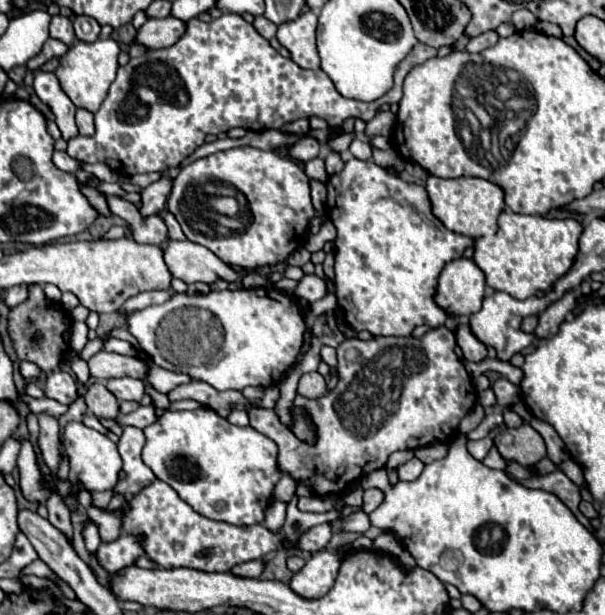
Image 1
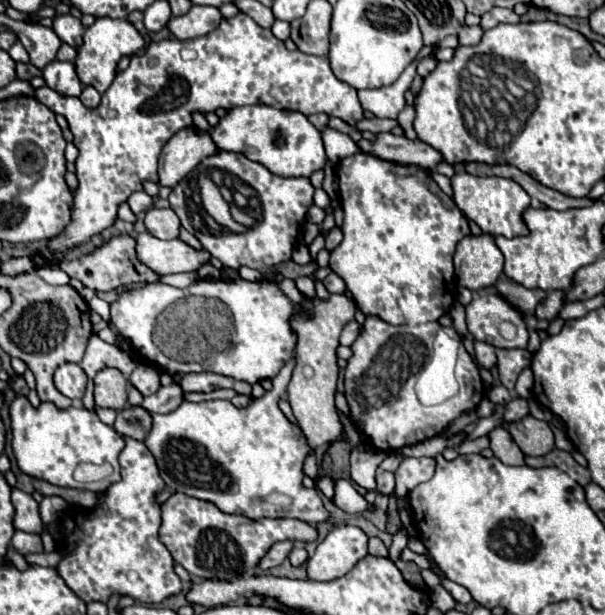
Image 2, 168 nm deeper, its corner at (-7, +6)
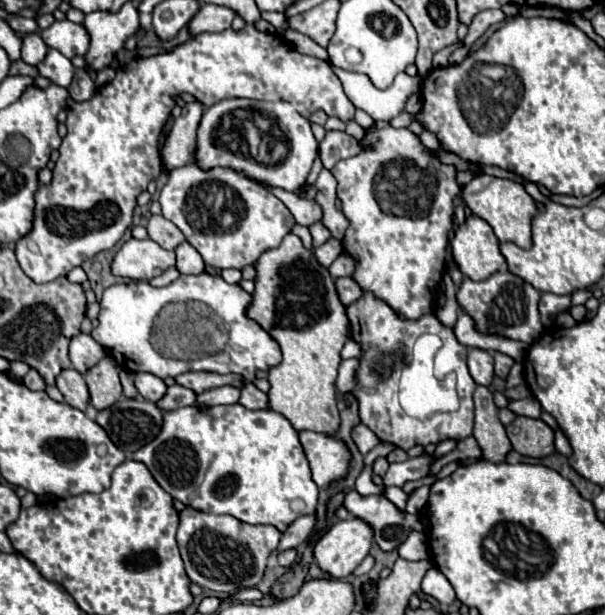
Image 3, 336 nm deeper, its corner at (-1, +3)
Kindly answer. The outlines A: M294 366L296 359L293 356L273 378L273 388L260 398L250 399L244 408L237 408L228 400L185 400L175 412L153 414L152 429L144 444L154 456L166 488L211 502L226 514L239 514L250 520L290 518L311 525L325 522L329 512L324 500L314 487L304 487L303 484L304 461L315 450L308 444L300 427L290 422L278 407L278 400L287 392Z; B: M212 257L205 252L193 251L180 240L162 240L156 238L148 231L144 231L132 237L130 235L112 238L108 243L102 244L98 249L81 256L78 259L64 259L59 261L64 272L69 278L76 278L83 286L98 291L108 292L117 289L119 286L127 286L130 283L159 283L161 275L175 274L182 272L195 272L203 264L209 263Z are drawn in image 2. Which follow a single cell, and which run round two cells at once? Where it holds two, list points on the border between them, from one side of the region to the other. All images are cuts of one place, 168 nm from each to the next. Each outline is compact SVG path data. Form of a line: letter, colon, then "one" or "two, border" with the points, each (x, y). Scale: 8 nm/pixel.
A: one
B: two, border (135, 237), (136, 258), (159, 276)

